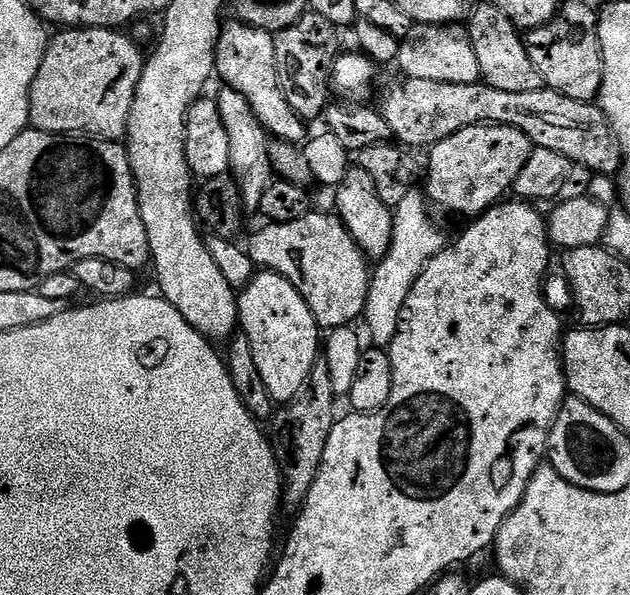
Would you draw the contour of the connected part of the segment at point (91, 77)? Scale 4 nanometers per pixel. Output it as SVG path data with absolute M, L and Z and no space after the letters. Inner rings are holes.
M72 26L67 30L60 32L51 37L48 41L48 49L42 58L42 66L38 66L38 74L34 78L34 86L30 90L30 110L28 111L28 119L31 127L36 128L40 132L54 132L57 134L87 134L92 138L101 140L115 140L117 142L125 139L128 130L128 119L130 118L130 106L134 106L134 94L138 90L138 82L142 78L142 70L144 69L145 53L140 53L140 48L128 36L123 36L123 31L114 28L86 28L83 26Z

